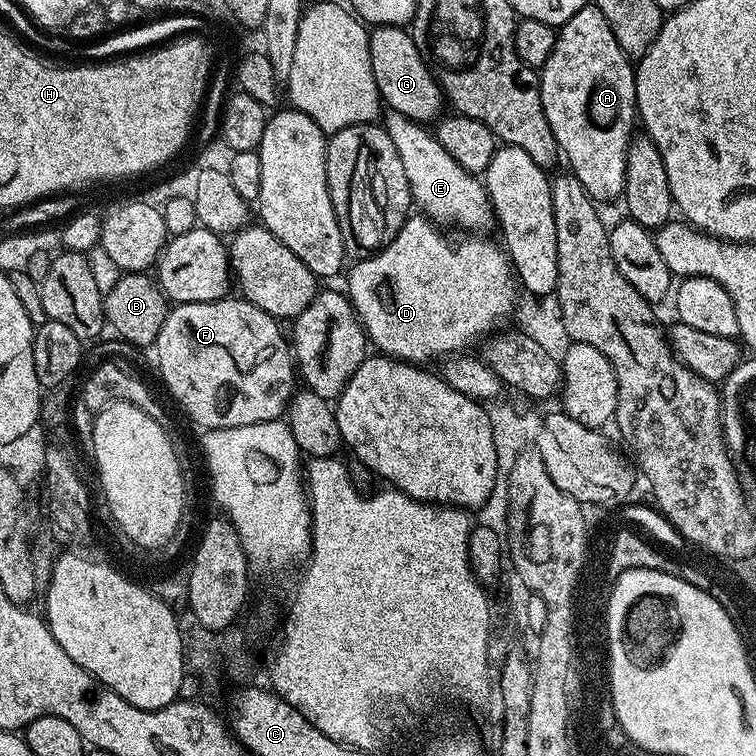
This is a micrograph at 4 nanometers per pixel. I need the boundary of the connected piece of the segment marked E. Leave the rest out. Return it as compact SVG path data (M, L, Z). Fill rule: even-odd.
M389 107L383 109L382 126L402 161L402 170L410 182L413 203L430 220L438 224L456 222L464 230L480 230L488 220L491 221L491 204L483 181L458 165L438 142L433 131Z

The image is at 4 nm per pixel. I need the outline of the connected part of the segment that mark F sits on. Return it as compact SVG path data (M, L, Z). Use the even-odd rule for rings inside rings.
M232 299L175 305L166 322L162 322L162 330L158 330L154 345L156 364L169 394L200 430L241 428L281 419L294 395L292 383L298 380L294 371L294 353L285 329L284 332L280 329L283 328L281 321L266 314L266 310L258 310L258 306L249 300Z

